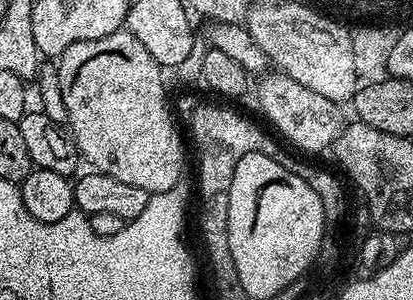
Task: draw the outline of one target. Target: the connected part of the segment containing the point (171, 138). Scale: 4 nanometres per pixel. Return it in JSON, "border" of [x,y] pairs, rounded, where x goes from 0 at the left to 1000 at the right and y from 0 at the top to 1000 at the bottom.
{"border":[[[310,97],[283,100],[262,120],[242,120],[232,133],[194,133],[174,143],[172,153],[138,197],[136,217],[143,240],[145,307],[153,313],[155,353],[162,360],[162,400],[157,417],[165,423],[165,443],[189,487],[191,517],[220,540],[225,563],[240,580],[259,580],[281,600],[293,600],[298,613],[320,613],[327,627],[349,627],[349,640],[385,647],[407,640],[426,610],[443,603],[441,563],[450,553],[450,487],[441,477],[441,447],[431,437],[431,420],[421,410],[421,393],[412,383],[412,340],[402,330],[402,273],[392,263],[397,247],[395,223],[383,217],[368,187],[358,187],[358,160],[320,120]]]}

